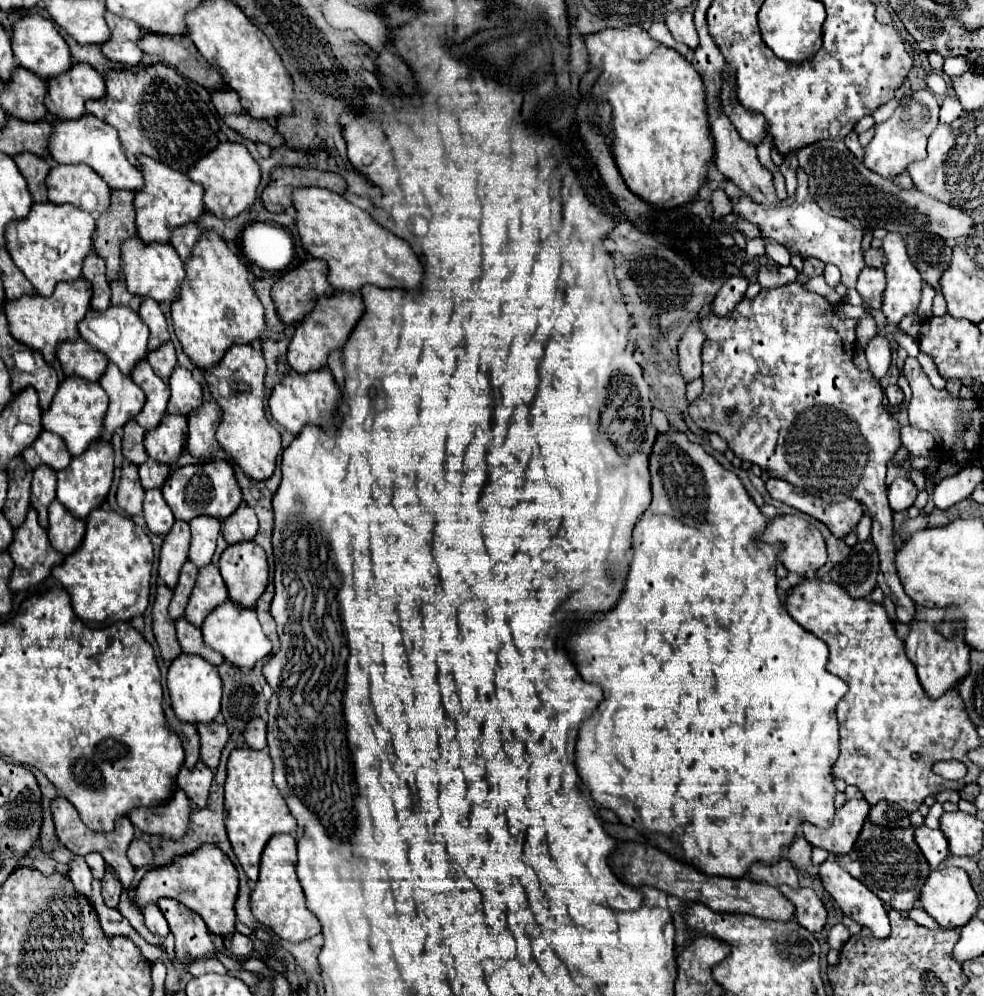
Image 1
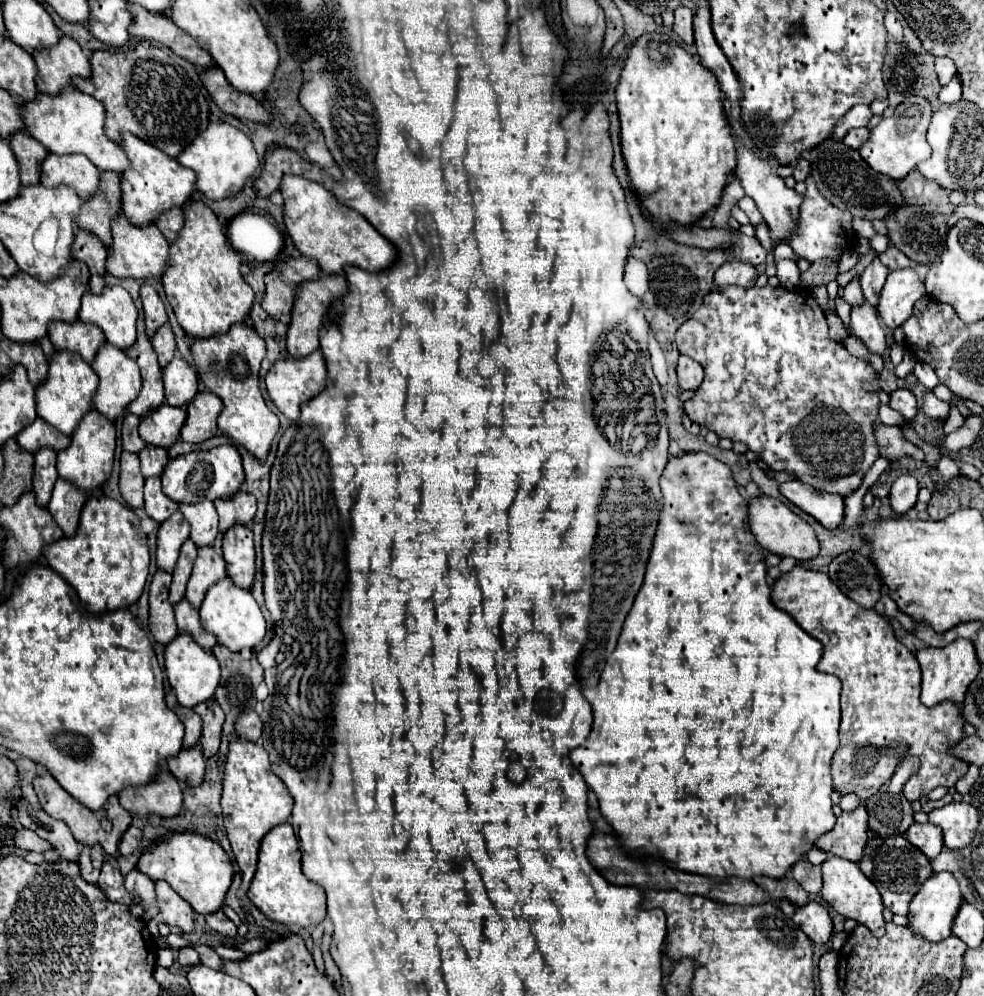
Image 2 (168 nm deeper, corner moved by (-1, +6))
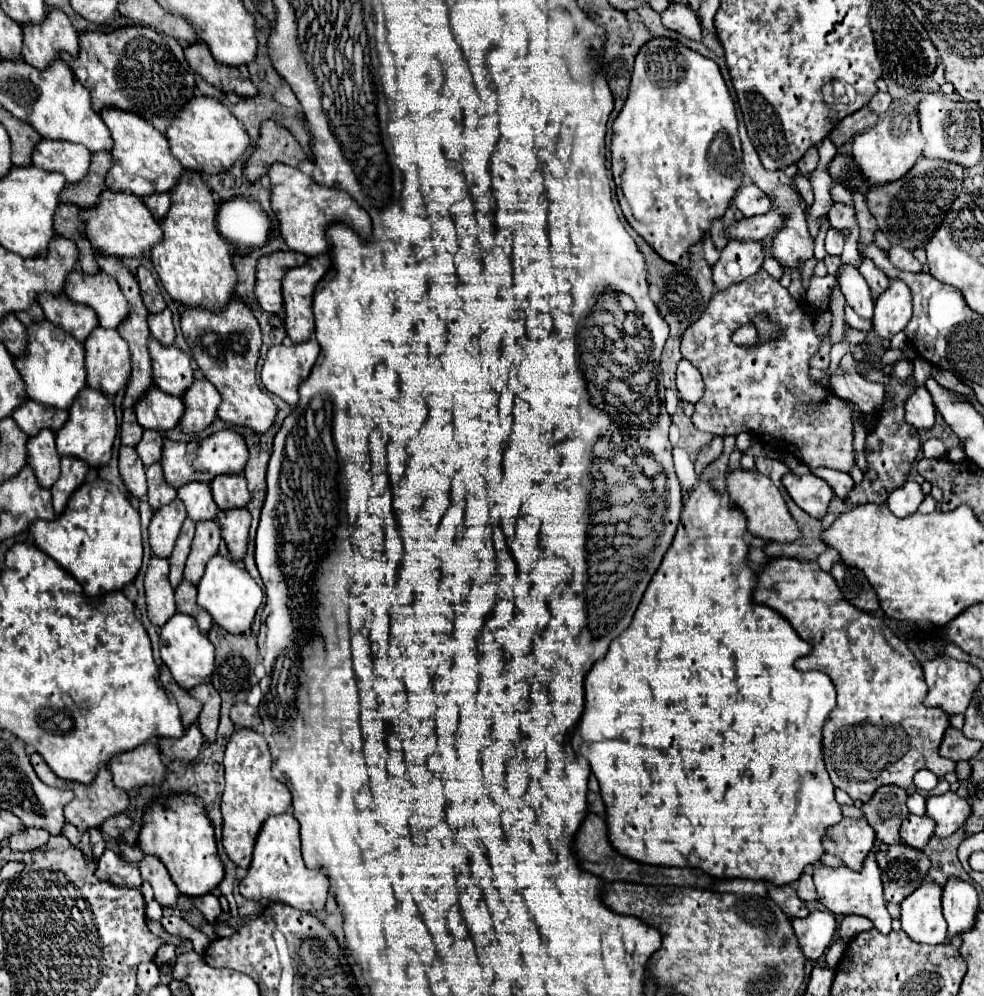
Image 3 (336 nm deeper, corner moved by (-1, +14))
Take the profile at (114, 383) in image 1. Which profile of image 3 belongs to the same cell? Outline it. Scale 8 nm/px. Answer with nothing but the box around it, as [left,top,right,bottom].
[85,327,131,397]

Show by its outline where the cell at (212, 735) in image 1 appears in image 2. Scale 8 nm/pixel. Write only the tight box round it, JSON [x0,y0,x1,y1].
[193,701,225,757]

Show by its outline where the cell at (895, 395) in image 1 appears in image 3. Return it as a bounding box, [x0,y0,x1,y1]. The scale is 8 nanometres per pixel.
[905,387,935,429]

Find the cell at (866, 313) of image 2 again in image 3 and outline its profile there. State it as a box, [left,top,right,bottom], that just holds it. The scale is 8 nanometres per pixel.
[839,265,873,319]

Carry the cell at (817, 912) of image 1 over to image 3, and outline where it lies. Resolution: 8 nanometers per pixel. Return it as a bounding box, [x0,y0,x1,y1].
[793,911,837,961]

